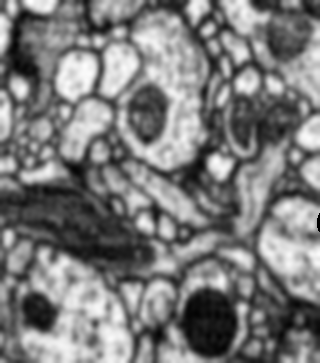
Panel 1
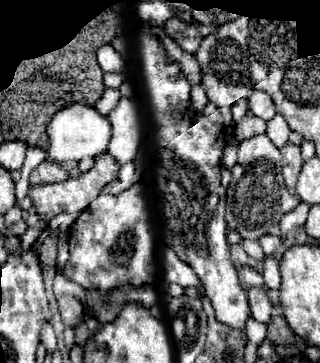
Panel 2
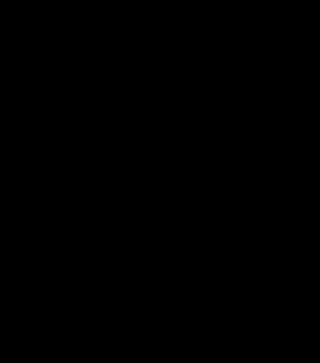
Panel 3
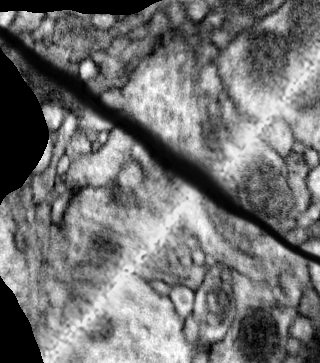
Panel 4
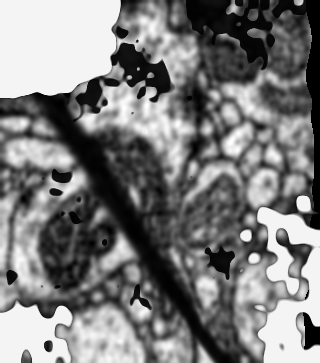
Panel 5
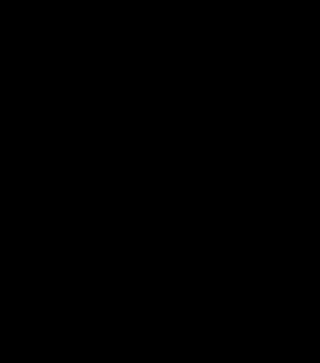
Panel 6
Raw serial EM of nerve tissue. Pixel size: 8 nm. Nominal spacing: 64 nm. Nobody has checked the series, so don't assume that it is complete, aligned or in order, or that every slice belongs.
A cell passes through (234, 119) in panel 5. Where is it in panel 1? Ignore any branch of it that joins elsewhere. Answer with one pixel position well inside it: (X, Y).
(237, 48)

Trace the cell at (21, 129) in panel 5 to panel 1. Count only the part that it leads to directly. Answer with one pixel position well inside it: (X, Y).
(16, 82)

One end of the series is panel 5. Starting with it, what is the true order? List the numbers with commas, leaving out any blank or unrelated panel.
5, 2, 4, 1

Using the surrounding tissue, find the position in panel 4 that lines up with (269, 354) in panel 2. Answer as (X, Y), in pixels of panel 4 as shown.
(302, 327)

